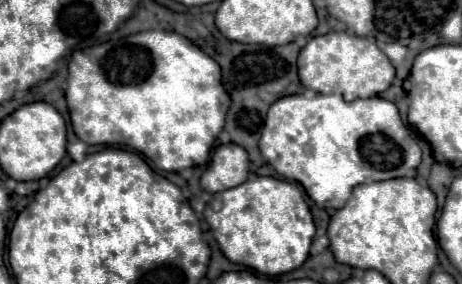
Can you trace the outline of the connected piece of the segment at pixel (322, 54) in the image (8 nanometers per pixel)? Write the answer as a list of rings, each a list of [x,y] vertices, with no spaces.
[[[351,32],[313,36],[299,52],[301,84],[319,94],[341,94],[345,100],[371,98],[385,92],[395,80],[395,68],[375,42]]]

